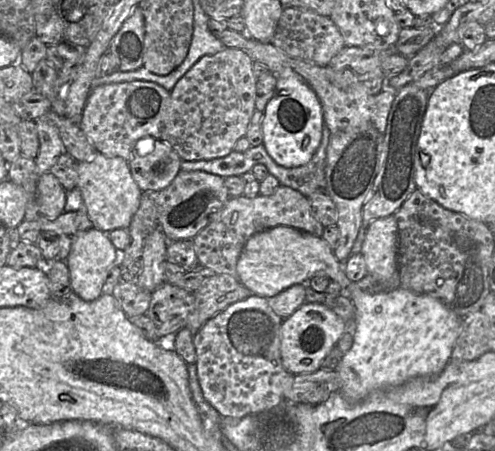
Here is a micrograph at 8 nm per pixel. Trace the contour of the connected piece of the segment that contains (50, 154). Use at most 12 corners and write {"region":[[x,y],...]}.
{"region":[[35,119],[39,151],[35,163],[40,177],[66,151],[59,130]]}

